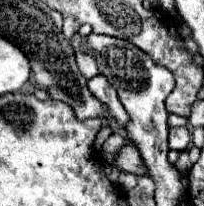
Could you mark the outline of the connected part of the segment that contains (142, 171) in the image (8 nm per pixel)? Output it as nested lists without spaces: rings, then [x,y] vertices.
[[[126,136],[124,146],[116,152],[114,166],[116,166],[118,170],[130,172],[130,174],[134,174],[134,176],[150,176],[150,174],[146,172],[144,160],[142,160],[142,156],[140,156],[140,152],[138,152],[134,140],[130,140],[128,136]]]

